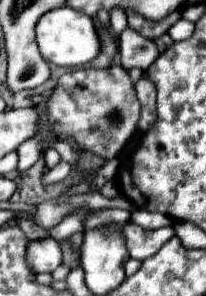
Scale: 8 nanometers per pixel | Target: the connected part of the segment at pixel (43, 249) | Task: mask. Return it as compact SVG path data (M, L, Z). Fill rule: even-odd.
M53 239L31 241L27 249L27 261L35 273L53 273L63 263L61 245Z

